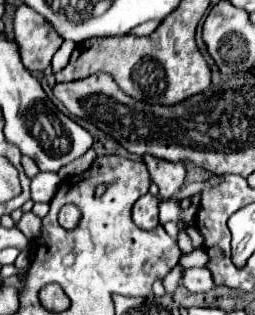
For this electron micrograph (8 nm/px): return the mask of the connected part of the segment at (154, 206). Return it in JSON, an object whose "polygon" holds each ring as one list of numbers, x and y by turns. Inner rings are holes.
{"polygon":[[144,194,132,206,132,220,142,230,152,230,158,226,158,198,152,194]]}

